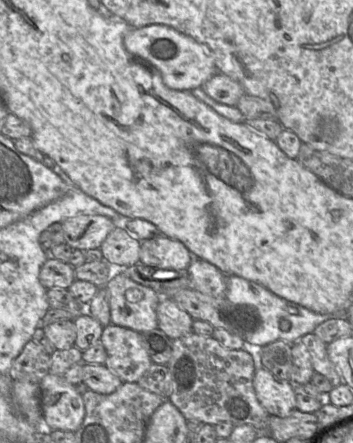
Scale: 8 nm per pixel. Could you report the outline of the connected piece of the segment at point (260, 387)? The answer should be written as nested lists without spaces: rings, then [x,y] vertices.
[[[258,367],[253,386],[258,401],[270,415],[286,417],[296,409],[296,392],[291,381],[278,379],[266,368]]]

